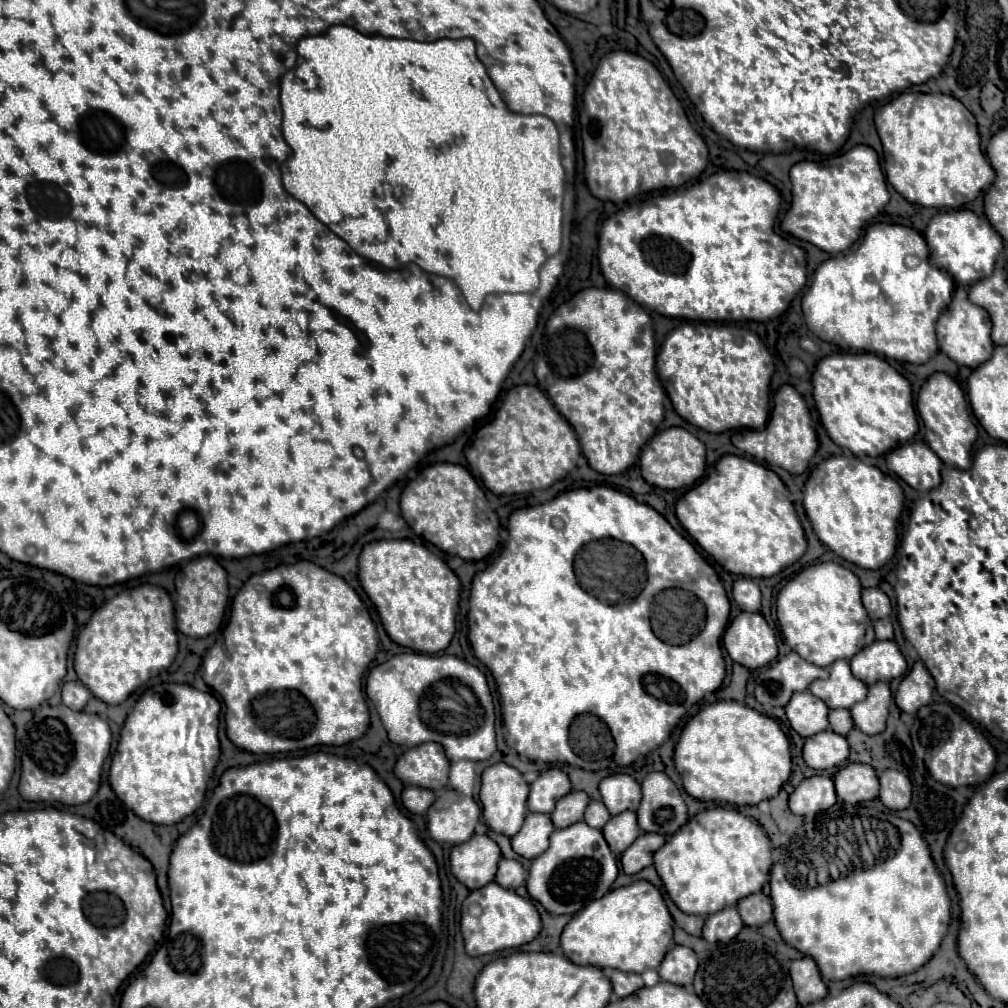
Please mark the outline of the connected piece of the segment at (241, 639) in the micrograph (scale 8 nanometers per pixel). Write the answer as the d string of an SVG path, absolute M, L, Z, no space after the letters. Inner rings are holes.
M297 562L291 566L277 566L273 570L267 570L263 574L254 574L243 584L239 594L233 598L231 604L231 616L227 626L223 628L221 640L215 642L215 646L205 654L205 660L201 665L201 676L209 688L213 688L225 702L225 726L227 726L227 738L241 750L253 752L253 754L277 754L277 752L293 752L303 750L311 746L343 746L357 738L361 738L369 728L369 708L365 704L363 696L363 674L374 661L379 648L377 630L371 622L371 616L367 608L363 606L357 592L341 578L331 572L327 572L321 566L315 566L313 562Z

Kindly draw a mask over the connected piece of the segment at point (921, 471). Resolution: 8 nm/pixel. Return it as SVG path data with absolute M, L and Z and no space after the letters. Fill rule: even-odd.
M909 442L887 454L887 468L915 490L941 484L941 460L925 442Z

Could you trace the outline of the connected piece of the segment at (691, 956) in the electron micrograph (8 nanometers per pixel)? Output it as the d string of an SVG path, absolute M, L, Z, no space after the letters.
M673 946L659 966L661 980L673 982L677 986L689 986L693 982L695 972L697 972L697 956L687 946Z

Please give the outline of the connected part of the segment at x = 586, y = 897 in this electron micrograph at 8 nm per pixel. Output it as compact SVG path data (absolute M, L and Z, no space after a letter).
M575 822L565 830L555 830L549 838L549 848L533 860L527 878L527 892L553 916L575 914L589 902L603 898L615 882L617 872L617 860L601 830L591 828L585 822Z

